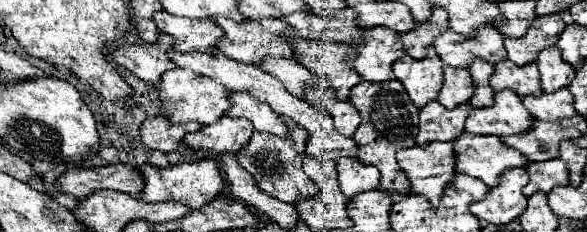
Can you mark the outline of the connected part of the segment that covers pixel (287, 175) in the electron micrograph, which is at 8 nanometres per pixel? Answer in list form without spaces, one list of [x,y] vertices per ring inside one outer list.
[[[280,116],[286,126],[288,126],[288,134],[286,138],[280,138],[280,136],[274,136],[270,132],[254,132],[250,142],[236,154],[238,156],[238,162],[244,170],[248,170],[254,180],[258,182],[258,186],[282,200],[282,202],[296,202],[298,198],[310,198],[318,192],[316,184],[306,176],[306,172],[302,170],[302,156],[304,156],[304,144],[306,144],[306,130],[300,128],[298,124],[294,124],[290,118],[284,118]]]

